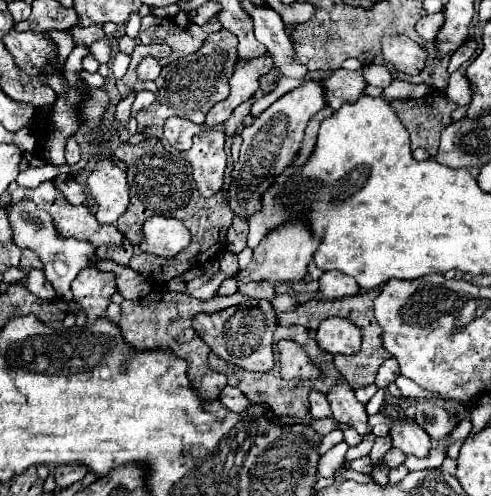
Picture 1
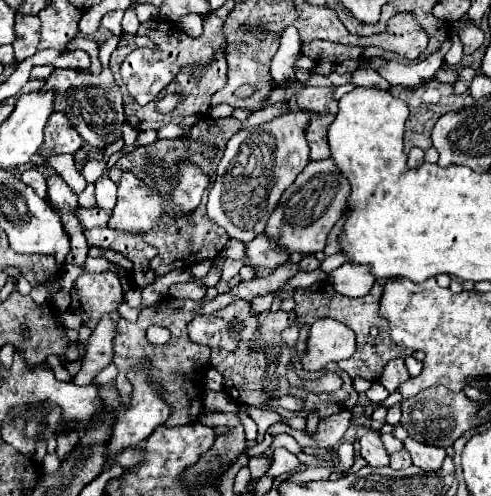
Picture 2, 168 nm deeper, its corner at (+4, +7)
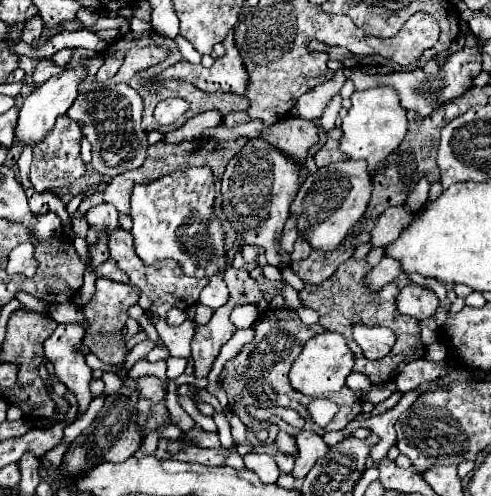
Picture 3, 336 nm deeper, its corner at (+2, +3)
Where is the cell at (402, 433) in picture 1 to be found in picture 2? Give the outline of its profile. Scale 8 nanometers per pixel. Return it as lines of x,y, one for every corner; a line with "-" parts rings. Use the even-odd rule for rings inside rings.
407,438
403,442
403,446
411,454
413,464
419,466
423,472
441,470
441,464
443,464
443,458
445,458
443,448
435,448
435,446
429,446
429,444
419,444
417,440
411,440
411,438

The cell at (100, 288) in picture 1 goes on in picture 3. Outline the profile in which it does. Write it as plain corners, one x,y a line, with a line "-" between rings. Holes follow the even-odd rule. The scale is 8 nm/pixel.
97,278
97,290
95,296
91,300
89,306
83,308
87,320
89,320
89,330
85,334
83,344
103,362
107,364
119,364
125,360
125,356
129,354
129,350
125,348
125,340
123,340
123,328
125,328
125,320
129,318
129,308
137,304
139,298
139,288
133,284
119,284
107,278

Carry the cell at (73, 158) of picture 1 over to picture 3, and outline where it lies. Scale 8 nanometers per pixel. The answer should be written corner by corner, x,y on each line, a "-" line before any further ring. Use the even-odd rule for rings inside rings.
61,116
57,118
55,126
51,128
51,132
33,148
33,162
31,162
31,184
37,192
53,192
59,190
63,186
73,184
77,178
85,176
85,162
79,156
81,150
81,126
71,120
69,116

